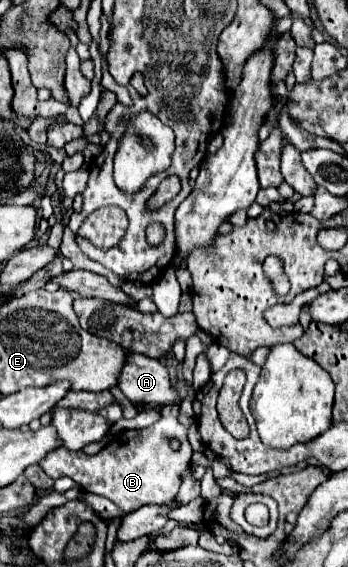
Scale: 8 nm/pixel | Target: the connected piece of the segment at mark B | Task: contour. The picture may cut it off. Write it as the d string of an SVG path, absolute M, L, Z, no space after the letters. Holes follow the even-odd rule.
M178 405L160 407L160 419L152 427L122 431L96 455L86 455L84 451L70 453L58 447L40 461L40 467L52 479L62 475L72 477L84 491L110 499L124 513L132 513L146 503L172 501L180 487L180 475L188 469L193 454L178 413ZM172 439L180 443L180 449L170 447Z

